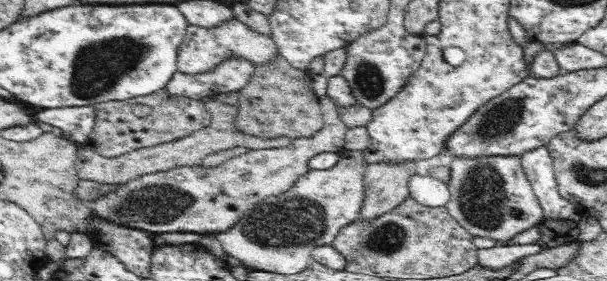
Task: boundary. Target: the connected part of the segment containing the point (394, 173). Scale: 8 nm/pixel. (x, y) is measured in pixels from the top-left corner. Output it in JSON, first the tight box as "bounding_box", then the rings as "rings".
{"bounding_box":[357,161,415,222],"rings":[[[383,161],[367,165],[364,172],[365,198],[357,220],[370,222],[394,210],[408,195],[415,162]]]}

